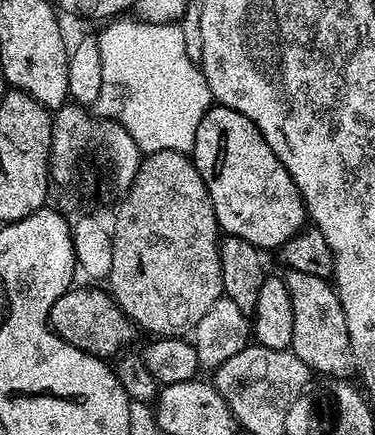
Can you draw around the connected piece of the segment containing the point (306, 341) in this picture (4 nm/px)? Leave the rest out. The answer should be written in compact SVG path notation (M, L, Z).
M286 270L284 277L292 296L292 344L290 349L315 375L327 374L330 380L346 380L355 373L352 344L348 336L348 320L344 320L344 308L338 299L338 291L327 279L308 276L308 272Z

